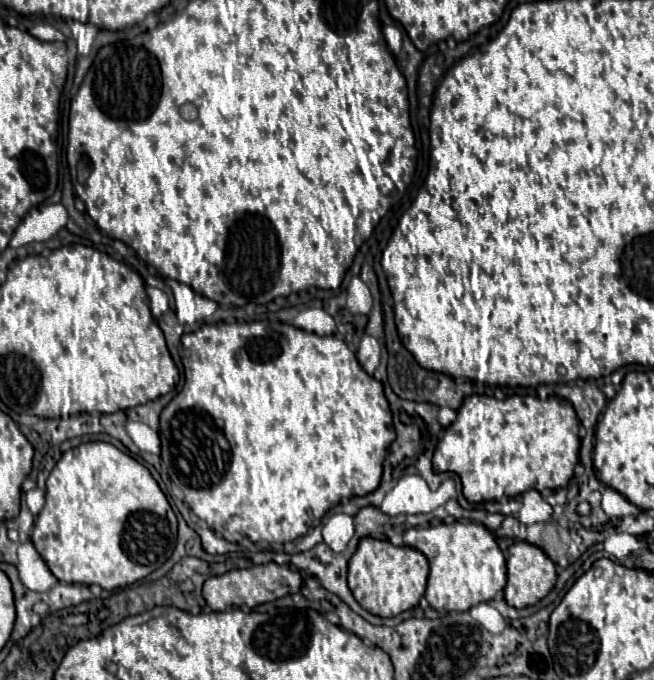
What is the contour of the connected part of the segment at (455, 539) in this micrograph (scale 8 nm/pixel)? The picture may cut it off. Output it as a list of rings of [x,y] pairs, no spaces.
[[[451,523],[427,529],[409,529],[403,535],[403,545],[421,551],[431,567],[425,599],[437,611],[469,611],[477,603],[491,601],[505,587],[507,569],[505,555],[491,531],[481,523]]]

